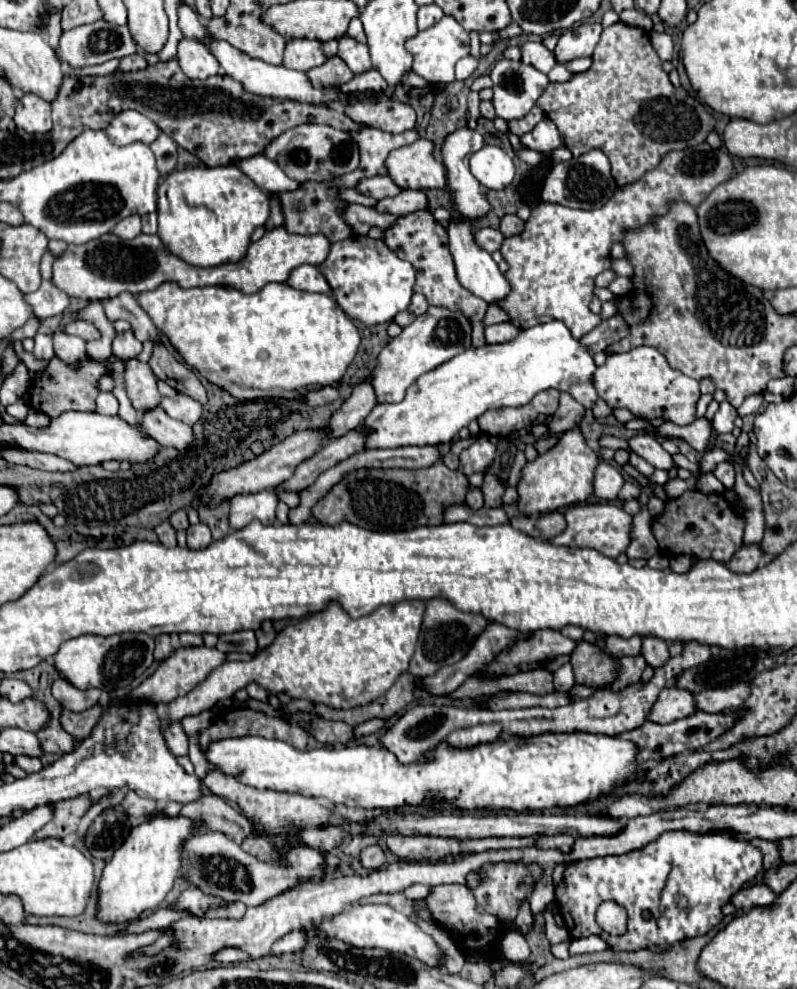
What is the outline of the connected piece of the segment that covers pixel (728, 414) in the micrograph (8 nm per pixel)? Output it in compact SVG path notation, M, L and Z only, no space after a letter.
M726 400L720 402L720 408L718 412L714 414L714 420L712 420L712 428L716 432L732 432L734 428L734 418L736 418L736 408L730 406Z

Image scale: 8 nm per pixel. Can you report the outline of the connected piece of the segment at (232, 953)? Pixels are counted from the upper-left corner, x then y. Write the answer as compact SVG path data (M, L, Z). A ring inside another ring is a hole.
M222 948L220 952L214 954L214 960L222 964L240 964L240 962L250 962L252 958L242 948Z

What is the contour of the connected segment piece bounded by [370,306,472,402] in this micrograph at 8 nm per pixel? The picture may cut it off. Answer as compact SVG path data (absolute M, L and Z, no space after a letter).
M430 306L424 316L418 316L410 326L380 352L378 366L372 372L372 386L376 390L378 402L400 402L406 390L424 374L450 360L452 356L468 350L472 346L472 324L470 318L458 310L444 306Z

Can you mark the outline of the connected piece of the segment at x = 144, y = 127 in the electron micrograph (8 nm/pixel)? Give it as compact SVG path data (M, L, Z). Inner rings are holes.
M126 110L126 112L120 112L110 122L110 126L106 128L106 134L116 146L128 146L132 142L152 144L160 136L160 128L144 114L136 110Z

